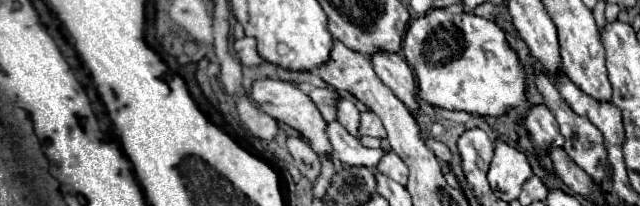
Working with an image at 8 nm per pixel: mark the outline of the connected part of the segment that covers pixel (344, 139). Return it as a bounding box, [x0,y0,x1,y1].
[326,121,382,167]

